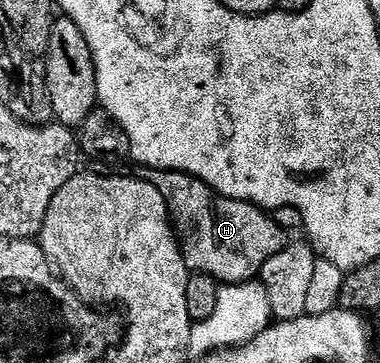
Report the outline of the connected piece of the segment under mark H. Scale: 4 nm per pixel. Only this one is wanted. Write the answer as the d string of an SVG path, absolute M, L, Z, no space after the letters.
M144 168L139 171L138 177L151 184L162 196L176 240L180 244L180 255L189 271L213 278L217 284L244 284L251 279L248 278L251 274L252 277L259 275L262 266L285 248L286 231L278 227L275 220L259 206L224 198L197 178L191 178L189 174L180 174L176 170Z

